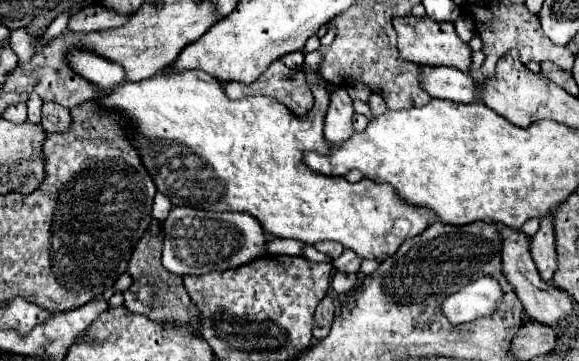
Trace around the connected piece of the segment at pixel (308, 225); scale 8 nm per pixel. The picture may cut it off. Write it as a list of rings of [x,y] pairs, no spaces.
[[[86,48],[68,50],[66,62],[80,78],[88,80],[98,90],[110,90],[110,94],[96,98],[94,102],[98,102],[102,110],[124,116],[122,120],[126,122],[132,146],[140,154],[140,160],[150,172],[158,192],[168,196],[174,206],[192,206],[212,212],[248,212],[260,220],[268,234],[278,238],[294,238],[308,244],[334,240],[342,242],[358,256],[372,260],[392,256],[402,240],[424,232],[430,224],[430,218],[434,216],[430,210],[402,204],[402,200],[394,196],[394,188],[388,184],[378,184],[368,178],[350,184],[346,178],[322,176],[306,168],[302,162],[304,150],[328,152],[330,148],[322,134],[330,92],[326,90],[326,82],[314,70],[310,72],[304,69],[307,84],[316,100],[314,108],[306,116],[294,116],[284,104],[274,102],[268,96],[246,96],[240,100],[230,100],[222,82],[202,70],[184,70],[130,82],[126,80],[124,68],[120,64]]]

